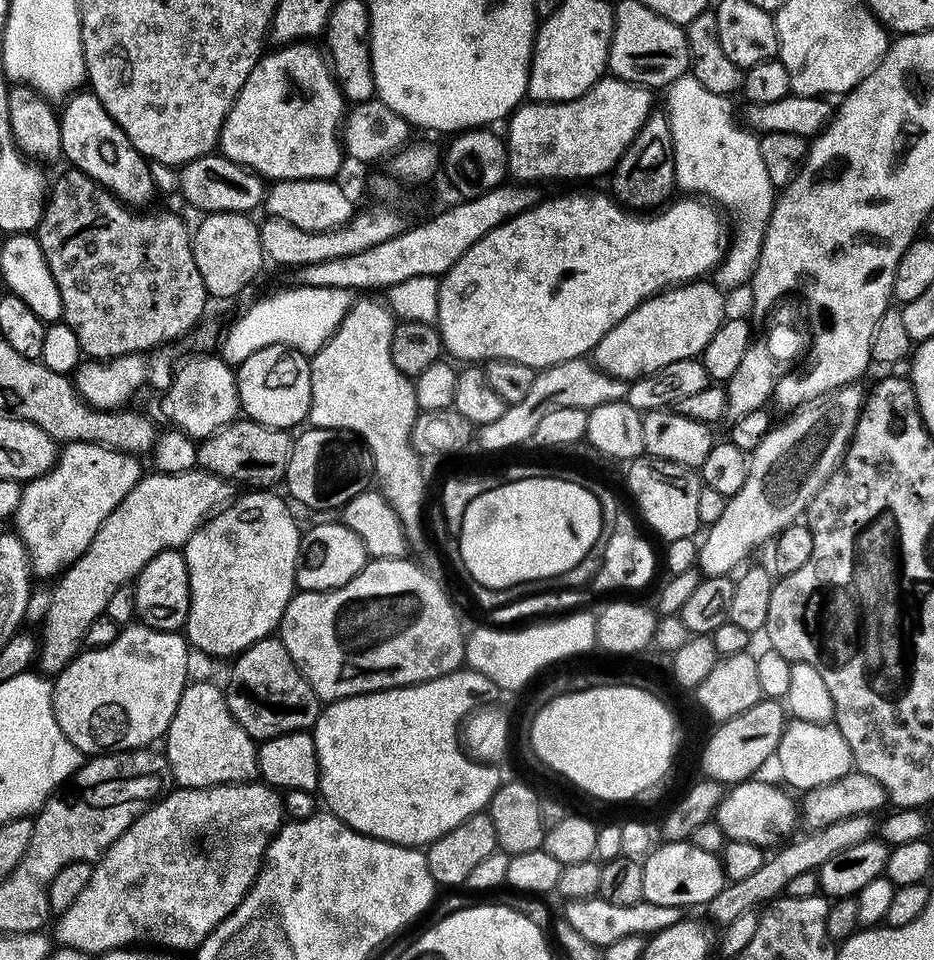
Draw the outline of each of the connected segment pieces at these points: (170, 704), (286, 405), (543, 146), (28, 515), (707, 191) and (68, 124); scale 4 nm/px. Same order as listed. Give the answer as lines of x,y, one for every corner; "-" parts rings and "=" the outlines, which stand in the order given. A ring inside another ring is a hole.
136,622
125,627
110,642
110,646
101,648
89,648
81,651
66,667
54,677
52,686
52,705
54,706
54,718
58,718
58,726
62,726
62,734
70,738
70,742
82,754
103,754
106,752
131,752
134,748
147,748
155,745
167,733
170,726
170,718
174,718
174,710
178,710
178,698
182,698
182,690
190,683
188,676
188,652
190,645
179,631
156,632
152,628
145,628
143,624
=
271,344
262,350
254,350
254,354
235,369
243,415
271,428
292,430
295,424
303,425
310,410
311,369
309,357
289,344
=
602,78
597,84
573,100
559,102
524,102
507,117
508,176
525,186
543,185
543,180
588,180
591,176
611,173
622,154
634,142
648,117
654,111
653,93
641,84
=
74,442
59,449
56,464
47,474
39,476
36,480
29,480
23,485
22,502
18,502
18,510
14,517
14,532
28,551
33,577
57,577
64,568
81,556
86,546
90,546
94,534
98,534
102,522
110,518
114,506
118,506
118,502
122,502
122,498
126,498
126,494
134,490
142,475
140,464
141,461
137,457
116,452
113,448
104,448
101,444
90,442
=
685,74
676,79
676,83
671,85
670,91
667,93
668,96
668,108
666,107
666,115
668,121
672,124
672,139
676,145
676,182
677,185
682,189
685,188
685,193
695,194
700,198
707,198
711,203
719,206
721,209
727,210
729,208
730,211
736,215
736,228
734,235
731,237
730,243
728,245
727,252
724,253
724,259
720,261
718,267
714,272
714,283
717,288
721,290
729,290
728,288
740,288
749,283
752,279
752,275
754,274
754,270
756,269
756,263
758,262
758,258
760,257
760,251
762,250
762,242
764,241
764,229
768,227
768,220
772,217
772,206
774,203
774,189
772,183
770,182
770,174
766,174
766,166
762,162
762,154
760,153
760,141
758,139
757,133
749,130
747,127
741,126
738,123
736,125
736,120
732,117
732,100
727,96
719,96
718,94
710,94
710,90
706,90
706,86
702,86
702,82
698,82
698,78
694,78
691,74
-
703,172
709,172
712,175
712,181
709,184
703,184
700,181
700,175
=
77,90
63,101
59,109
62,130
62,156
71,167
85,172
106,190
114,193
123,204
140,210
152,200
156,192
156,180
152,177
153,165
122,134
118,122
106,114
106,106
90,90

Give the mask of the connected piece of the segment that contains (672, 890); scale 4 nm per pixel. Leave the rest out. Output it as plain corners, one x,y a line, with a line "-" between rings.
669,840
653,847
642,863
642,890
644,899
658,906
674,906
681,910
692,908
695,904
706,906
718,890
726,883
721,857
717,854
706,854
706,850
698,850
688,840

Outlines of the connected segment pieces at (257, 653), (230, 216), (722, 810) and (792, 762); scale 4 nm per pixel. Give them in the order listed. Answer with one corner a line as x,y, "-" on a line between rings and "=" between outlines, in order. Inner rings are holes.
275,635
254,642
245,652
235,657
232,673
224,688
224,697
230,714
250,734
253,740
263,742
291,732
315,729
322,711
322,701
300,673
300,667
290,658
290,650
=
210,212
192,232
192,253
209,297
236,296
266,264
259,223
242,212
=
749,778
733,785
720,800
714,817
716,824
723,830
725,839
747,841
761,848
768,848
768,846
772,848
783,841
786,838
784,836
788,835
796,824
798,826
798,808
797,805
795,808
793,800
788,796
790,794
783,787
780,788
768,782
762,782
760,778
=
795,718
785,723
784,733
780,739
780,745
776,747
774,760
775,763
780,763
780,772
785,780
783,783
789,789
807,790
826,786
842,778
847,772
853,771
854,768
852,751
846,738
842,738
839,728
831,723
819,724

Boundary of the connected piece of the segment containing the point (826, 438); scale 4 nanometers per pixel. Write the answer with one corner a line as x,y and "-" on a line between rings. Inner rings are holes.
859,383
847,384
825,396
819,396
808,404
789,411
784,421
777,423
762,438
760,443
748,458
748,473
746,482
738,494
728,497
726,510
722,510
722,518
707,529
708,534
698,548
698,568
704,576
727,576
733,570
739,569
745,563
744,559
755,550
759,544
767,545
775,541
776,536
786,530
791,524
797,523
807,513
810,502
826,486
826,482
836,473
844,456
848,453
848,443
852,440
854,430
858,426
860,412
866,399
865,389
860,389

